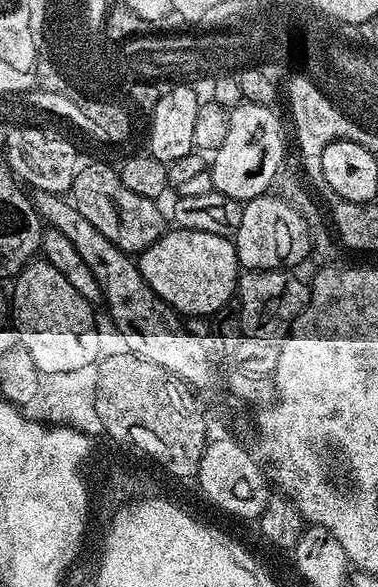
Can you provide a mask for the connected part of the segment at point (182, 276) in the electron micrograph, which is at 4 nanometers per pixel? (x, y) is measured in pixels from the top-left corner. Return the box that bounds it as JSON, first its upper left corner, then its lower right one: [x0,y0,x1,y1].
[136,228,239,318]

